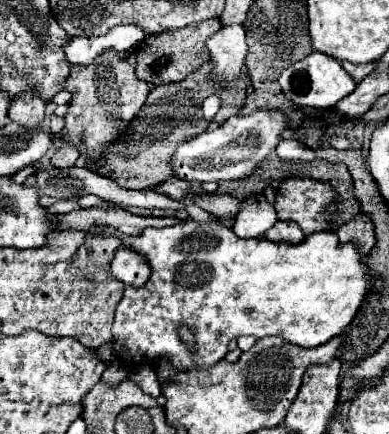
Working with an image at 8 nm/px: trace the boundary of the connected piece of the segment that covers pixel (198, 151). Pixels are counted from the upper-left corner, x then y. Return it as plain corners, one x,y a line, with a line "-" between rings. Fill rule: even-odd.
268,108
230,116
216,130
204,132
184,142
172,158
174,172
188,182
224,182
250,176
256,166
260,166
268,156
276,152
276,144
282,140
282,132
288,130
288,120
290,118
284,110

